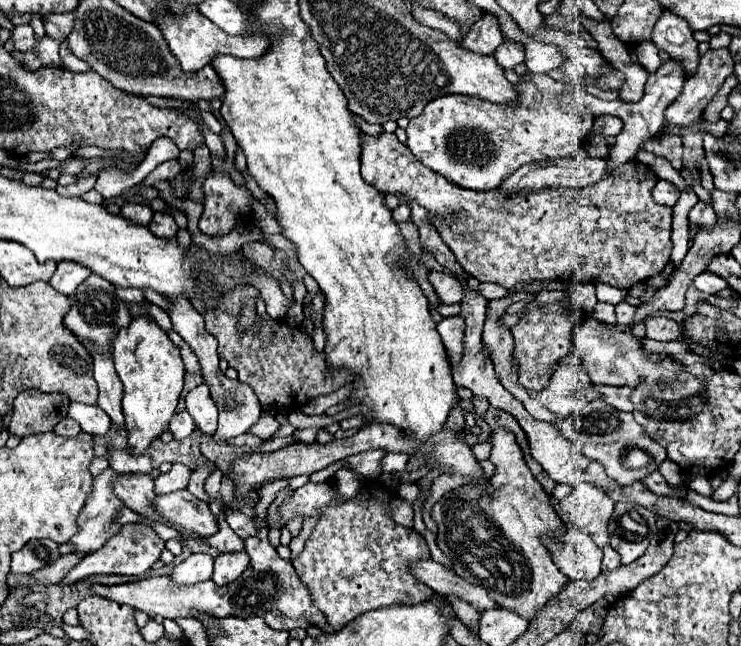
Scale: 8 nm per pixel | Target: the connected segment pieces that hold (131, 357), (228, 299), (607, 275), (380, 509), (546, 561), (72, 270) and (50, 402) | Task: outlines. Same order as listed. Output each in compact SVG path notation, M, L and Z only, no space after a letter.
M138 317L114 339L116 373L124 385L122 411L128 431L126 453L142 455L154 439L158 439L176 413L178 397L184 383L184 363L170 337L150 317Z
M236 287L234 291L222 295L216 309L208 309L204 313L204 321L206 331L218 339L220 357L224 357L228 365L238 371L240 381L252 387L262 405L288 407L290 411L296 411L310 399L318 395L330 395L352 381L352 377L348 377L348 373L340 373L340 369L336 369L336 373L328 373L328 365L324 365L324 353L316 353L312 339L306 337L300 327L290 325L284 319L258 319L246 333L238 333L236 321L240 307L252 297L258 297L254 287Z
M382 133L378 137L364 135L362 139L362 177L382 193L408 195L432 213L432 223L444 243L452 249L466 273L478 281L488 281L512 289L522 281L536 279L572 279L572 281L602 281L618 289L630 289L638 281L646 281L664 271L670 261L672 247L672 207L660 205L652 197L658 181L656 173L640 161L628 161L600 183L584 189L548 187L540 191L520 191L502 197L500 189L472 191L458 187L442 175L420 165L410 149L398 143L396 135Z
M308 481L292 491L292 495L280 505L282 521L292 519L294 515L308 517L322 511L314 533L308 537L304 551L292 561L292 565L304 585L312 591L314 603L326 615L328 623L334 629L340 629L372 609L424 603L432 589L410 573L408 563L428 559L430 551L420 533L400 527L388 517L386 505L394 493L380 481L366 481L354 499L330 505L334 497L334 483Z
M498 429L490 435L492 443L492 455L490 461L496 465L496 473L490 477L492 485L492 495L474 491L470 485L462 485L458 489L452 489L446 493L434 507L432 507L432 517L438 523L438 537L436 543L444 551L444 555L452 561L454 571L458 577L466 579L472 585L480 585L486 589L486 593L496 601L498 607L510 609L532 621L540 609L548 605L548 601L556 599L564 585L570 581L552 561L552 553L544 549L542 537L552 535L552 537L562 537L564 533L564 523L556 515L554 507L550 505L550 499L542 485L534 479L530 469L526 467L522 459L522 451L516 445L514 437L506 429Z
M62 261L62 263L58 263L58 269L56 269L56 273L52 275L52 279L48 283L58 293L70 295L88 275L90 275L88 269L84 269L82 265L76 265L72 261Z
M36 389L22 391L14 399L8 431L18 437L52 431L54 425L66 417L68 405L68 397L60 393L42 393Z

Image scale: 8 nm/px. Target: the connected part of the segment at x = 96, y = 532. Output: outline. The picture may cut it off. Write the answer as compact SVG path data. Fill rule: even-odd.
M106 469L106 471L102 471L98 477L94 477L94 481L92 481L92 493L88 495L88 501L86 501L86 505L84 505L82 513L78 515L78 521L76 521L78 531L76 531L76 535L68 541L68 543L74 547L74 553L88 555L88 553L92 553L92 551L100 549L100 547L102 547L110 537L114 537L114 535L116 535L116 533L118 533L126 523L143 522L149 524L155 529L155 531L157 531L158 535L165 542L170 539L175 539L183 545L185 539L182 538L173 528L164 526L160 523L153 523L143 517L140 517L140 515L138 515L138 513L134 513L132 509L128 509L128 507L120 505L120 499L118 499L118 497L112 493L112 489L110 489L110 481L112 481L112 477L116 477L116 475L118 475L116 471Z

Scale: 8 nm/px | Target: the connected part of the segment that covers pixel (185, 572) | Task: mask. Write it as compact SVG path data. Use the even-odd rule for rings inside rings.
M192 553L188 559L184 559L180 565L172 571L172 581L178 585L192 585L198 581L208 581L212 577L214 559L206 553Z

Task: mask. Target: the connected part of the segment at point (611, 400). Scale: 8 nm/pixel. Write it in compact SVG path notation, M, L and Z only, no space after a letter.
M598 387L600 391L602 391L602 395L604 395L604 401L608 403L608 405L612 405L612 407L616 407L618 411L634 411L634 403L630 401L630 393L632 393L632 389L628 389L628 387Z

